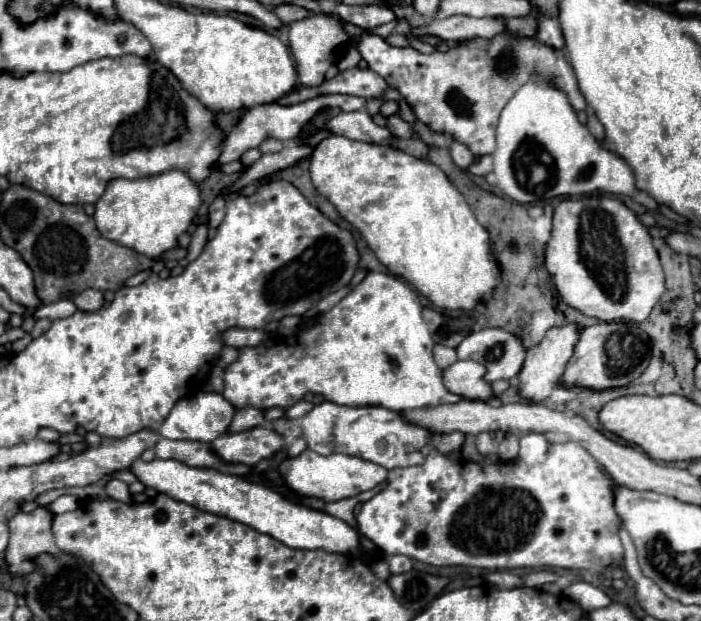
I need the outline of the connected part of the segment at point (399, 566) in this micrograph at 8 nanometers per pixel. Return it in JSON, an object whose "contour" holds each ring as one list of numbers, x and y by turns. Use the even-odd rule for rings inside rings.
{"contour":[[388,556,388,564,392,574,402,574,412,570,412,560,408,556]]}

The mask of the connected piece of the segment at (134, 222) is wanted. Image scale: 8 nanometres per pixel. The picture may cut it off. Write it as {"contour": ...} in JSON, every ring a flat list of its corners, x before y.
{"contour":[[170,170,152,178,126,180,116,178,108,184,106,192,96,202,94,222,98,232,126,248,136,250,150,260,160,258,168,250,178,248,178,236,182,236,192,224,200,208,200,188,186,172]]}

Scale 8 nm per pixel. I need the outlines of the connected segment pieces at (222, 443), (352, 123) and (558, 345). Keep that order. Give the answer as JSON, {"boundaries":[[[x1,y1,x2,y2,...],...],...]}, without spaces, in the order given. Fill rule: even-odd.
{"boundaries":[[[256,426,238,434,222,434,212,442,212,450,224,462,240,462,254,466,264,458,272,458,284,446,284,438,268,426]],[[366,110,340,112,338,116,334,116,334,118,328,122,326,128,328,128,332,134,346,136,346,138,350,138,350,140,368,142,368,144,392,146,394,140,396,140,386,126,374,124,374,120,368,116]],[[568,324,562,328,552,328,552,330,548,330,548,334,544,336,544,340,538,346,534,346,526,352,526,360,518,374,518,382,520,382,518,392,522,398,532,400,532,402,542,402,550,396,550,392,556,388,556,384,564,372,566,362,572,356,572,350,574,350,574,344,578,342,578,338,580,338,580,330,574,324]]]}

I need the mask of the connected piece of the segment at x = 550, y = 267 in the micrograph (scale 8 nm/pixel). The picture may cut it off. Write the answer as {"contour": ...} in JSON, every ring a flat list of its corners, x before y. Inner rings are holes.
{"contour":[[612,196,562,200,556,206,552,238,546,244,546,270,568,306,604,322,644,322,666,290,648,228]]}

